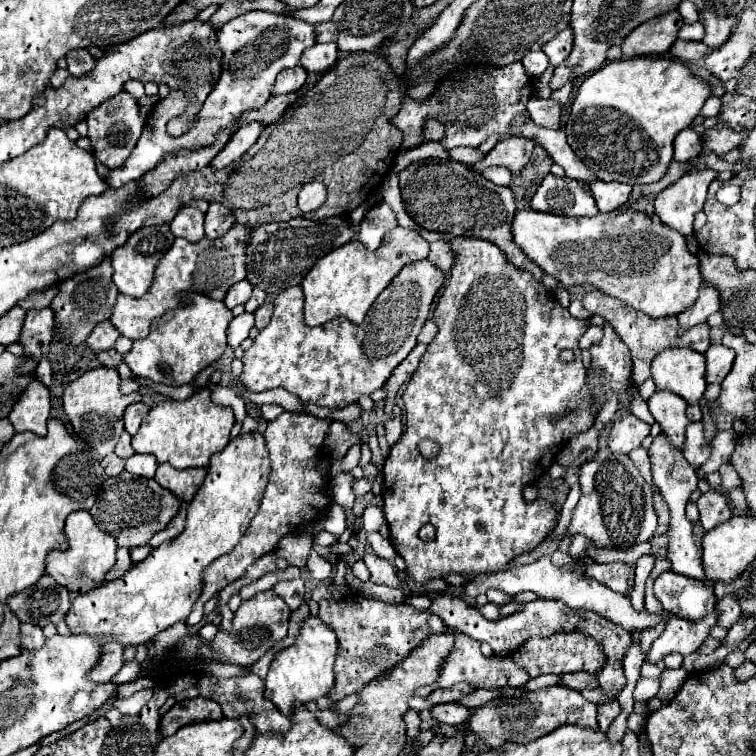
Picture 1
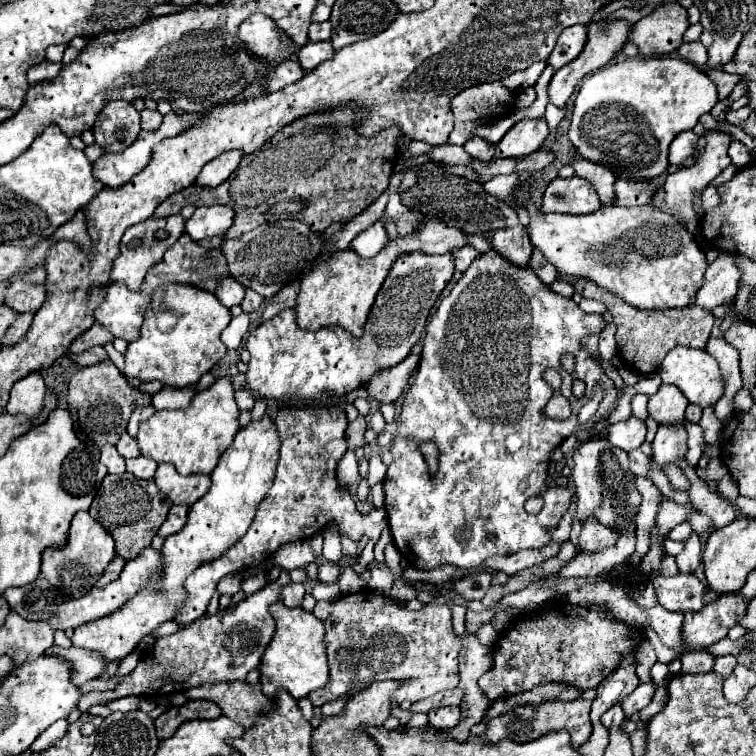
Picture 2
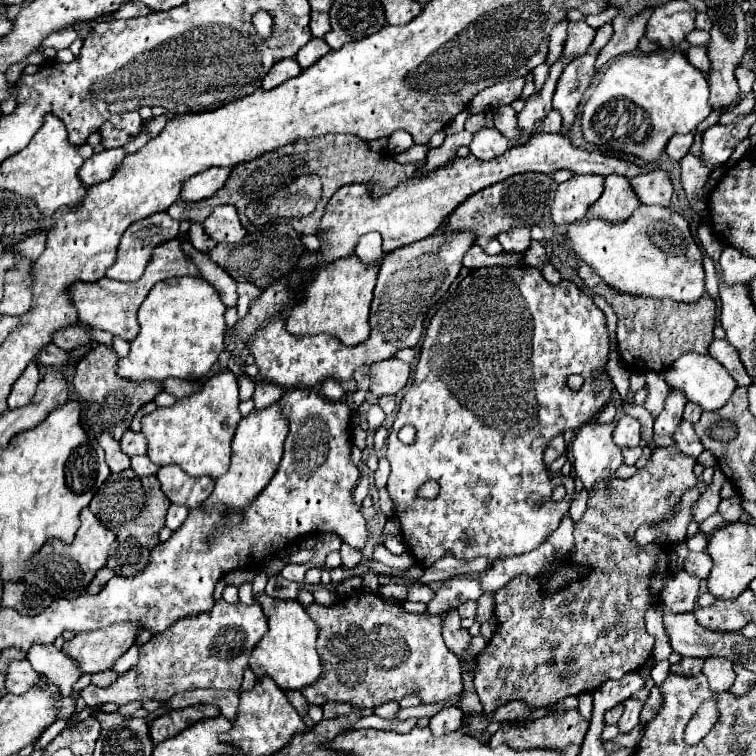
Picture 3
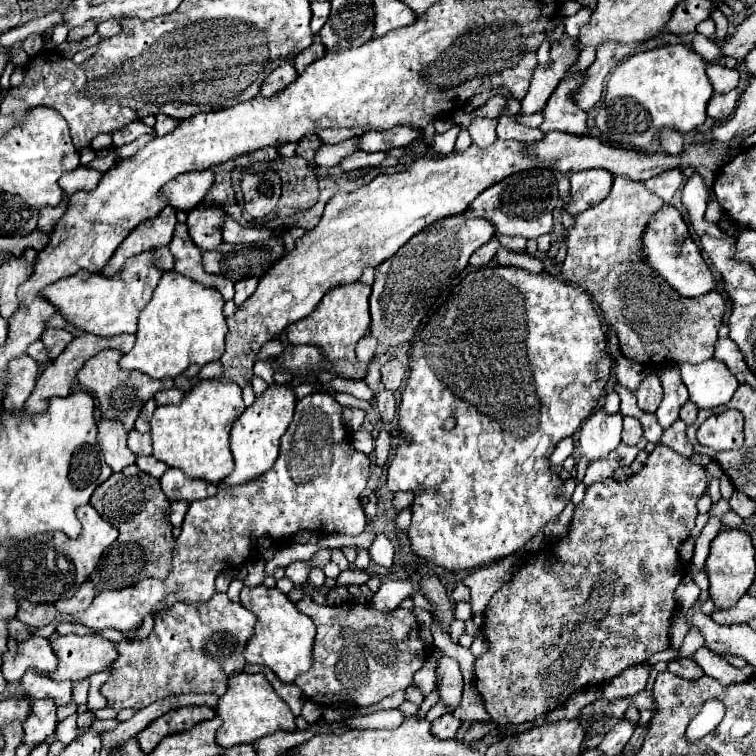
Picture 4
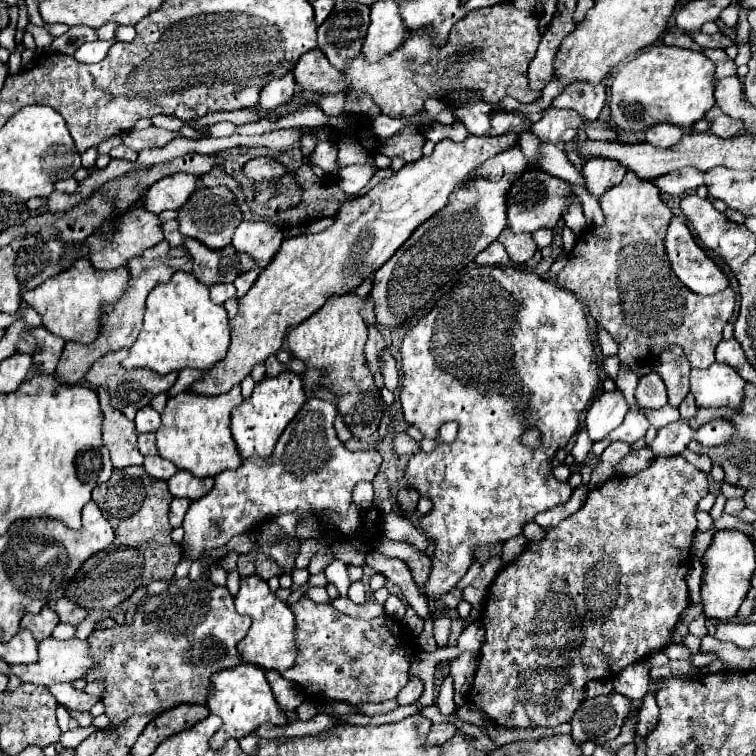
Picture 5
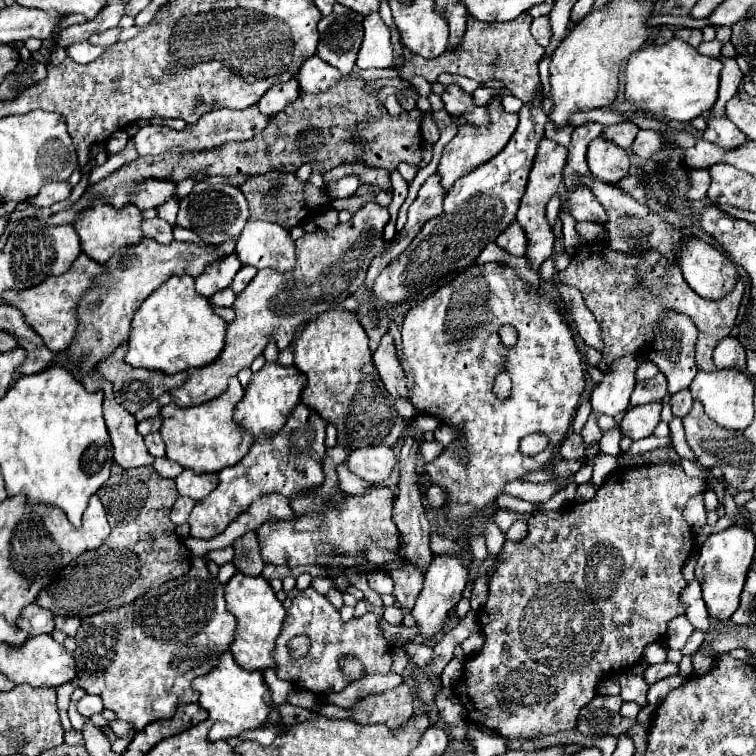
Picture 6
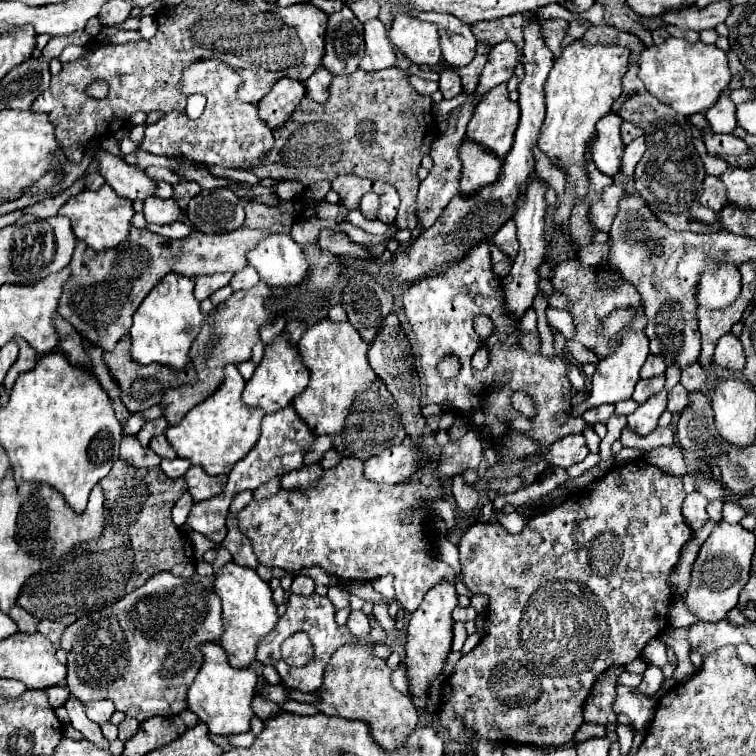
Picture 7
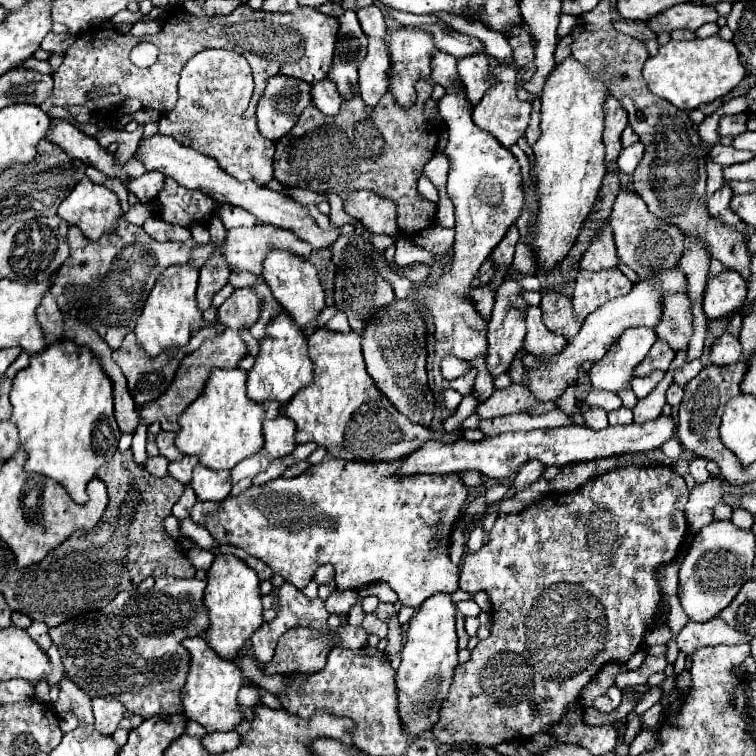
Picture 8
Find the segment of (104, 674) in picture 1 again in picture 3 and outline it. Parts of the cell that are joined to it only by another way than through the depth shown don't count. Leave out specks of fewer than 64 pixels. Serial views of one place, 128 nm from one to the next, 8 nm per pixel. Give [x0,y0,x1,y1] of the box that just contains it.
[28,644,82,696]

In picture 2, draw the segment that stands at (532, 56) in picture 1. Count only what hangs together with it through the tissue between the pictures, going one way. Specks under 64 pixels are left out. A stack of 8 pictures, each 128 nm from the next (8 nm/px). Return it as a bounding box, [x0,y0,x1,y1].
[504,60,546,90]

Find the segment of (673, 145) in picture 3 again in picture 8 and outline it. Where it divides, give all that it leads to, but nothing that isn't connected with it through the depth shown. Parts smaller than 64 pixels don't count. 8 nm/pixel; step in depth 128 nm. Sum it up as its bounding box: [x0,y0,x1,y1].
[616,142,644,174]

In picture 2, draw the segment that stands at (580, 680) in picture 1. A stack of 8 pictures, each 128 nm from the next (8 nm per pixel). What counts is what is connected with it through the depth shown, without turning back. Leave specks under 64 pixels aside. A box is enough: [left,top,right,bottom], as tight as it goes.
[506,682,582,706]

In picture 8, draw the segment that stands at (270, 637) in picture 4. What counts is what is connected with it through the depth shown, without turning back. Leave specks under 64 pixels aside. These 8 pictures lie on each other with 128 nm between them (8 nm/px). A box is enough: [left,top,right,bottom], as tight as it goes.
[204,556,264,660]

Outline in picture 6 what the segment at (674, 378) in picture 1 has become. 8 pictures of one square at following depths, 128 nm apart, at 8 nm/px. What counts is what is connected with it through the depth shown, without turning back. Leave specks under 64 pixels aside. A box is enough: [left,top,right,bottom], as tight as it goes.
[690,368,754,430]

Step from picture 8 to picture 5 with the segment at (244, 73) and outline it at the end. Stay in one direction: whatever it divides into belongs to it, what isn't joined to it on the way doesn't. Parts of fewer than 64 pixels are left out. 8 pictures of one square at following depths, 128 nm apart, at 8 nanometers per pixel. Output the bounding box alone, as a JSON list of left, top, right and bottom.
[120,126,178,152]

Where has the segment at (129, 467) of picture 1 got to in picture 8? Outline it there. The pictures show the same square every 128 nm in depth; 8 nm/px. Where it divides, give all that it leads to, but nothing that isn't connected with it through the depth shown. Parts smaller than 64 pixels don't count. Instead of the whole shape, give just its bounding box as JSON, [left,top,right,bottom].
[168,456,198,484]

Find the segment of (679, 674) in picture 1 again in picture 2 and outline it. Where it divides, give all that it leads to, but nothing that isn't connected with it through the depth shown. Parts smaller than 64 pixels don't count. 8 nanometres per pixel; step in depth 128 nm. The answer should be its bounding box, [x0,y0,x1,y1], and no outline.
[642,686,668,722]

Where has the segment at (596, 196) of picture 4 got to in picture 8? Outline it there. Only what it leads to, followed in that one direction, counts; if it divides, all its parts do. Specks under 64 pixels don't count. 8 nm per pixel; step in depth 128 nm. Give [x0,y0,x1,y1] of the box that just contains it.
[604,96,628,166]

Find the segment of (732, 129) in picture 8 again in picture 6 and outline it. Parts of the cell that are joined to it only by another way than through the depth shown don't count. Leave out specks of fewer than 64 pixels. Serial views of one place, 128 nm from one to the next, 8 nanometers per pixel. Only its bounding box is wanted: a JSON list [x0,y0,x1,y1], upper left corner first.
[712,56,744,116]

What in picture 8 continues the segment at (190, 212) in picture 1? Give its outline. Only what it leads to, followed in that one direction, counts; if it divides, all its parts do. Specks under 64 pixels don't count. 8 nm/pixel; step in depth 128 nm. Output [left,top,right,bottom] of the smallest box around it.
[262,250,324,328]

